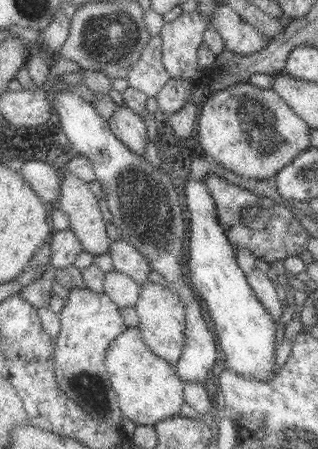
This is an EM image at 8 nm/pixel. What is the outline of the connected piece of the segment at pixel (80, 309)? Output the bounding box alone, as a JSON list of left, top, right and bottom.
[56,287,128,427]

